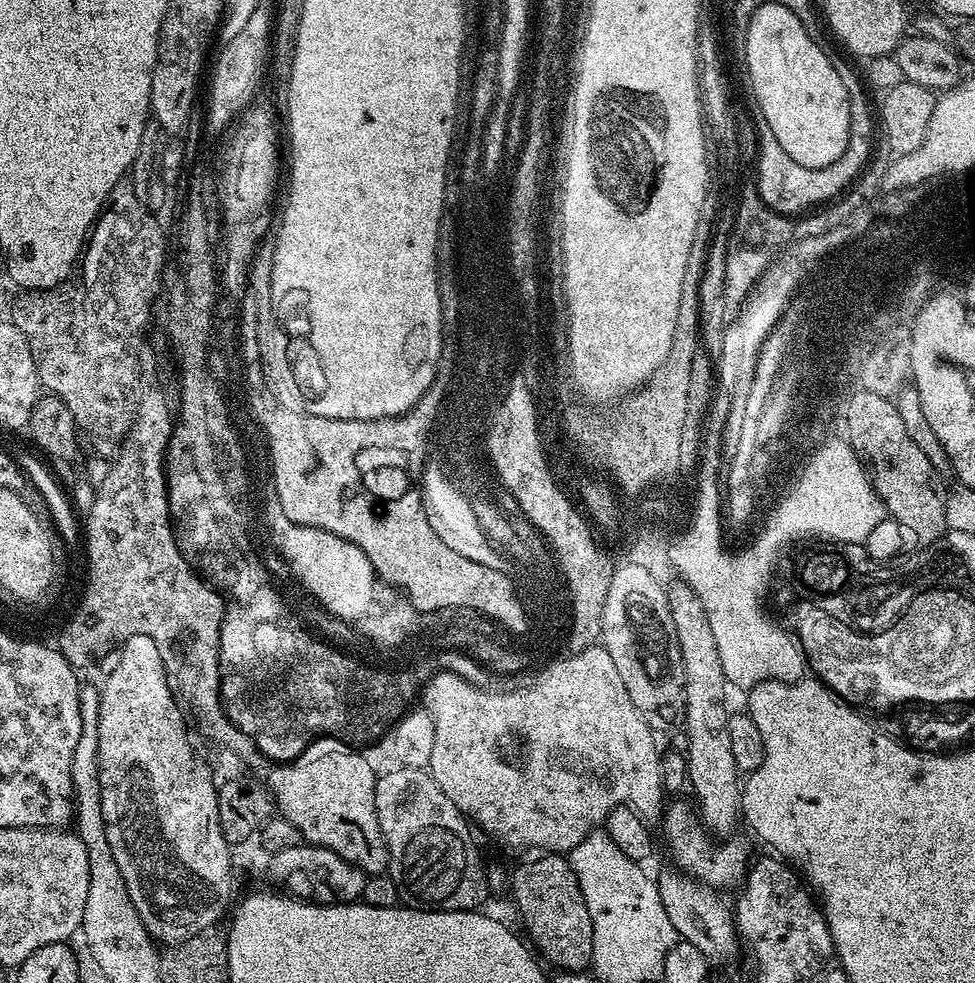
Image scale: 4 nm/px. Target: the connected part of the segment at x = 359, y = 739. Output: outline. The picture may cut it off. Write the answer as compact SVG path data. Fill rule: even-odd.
M284 634L284 640L276 640L272 648L276 648L276 656L284 652L284 656L280 656L280 664L272 664L276 672L268 672L268 664L248 664L248 668L240 664L240 672L236 672L236 676L228 672L228 660L236 660L236 656L232 656L228 648L220 648L220 704L230 723L238 726L242 734L248 735L260 753L273 762L291 762L301 756L313 740L321 738L343 740L353 746L368 746L392 728L408 708L404 703L408 692L404 692L404 688L400 688L400 692L396 692L396 688L388 692L388 684L360 684L360 668L349 660L340 660L328 648L316 648L316 644L312 644L312 648L292 648L292 636L287 634Z

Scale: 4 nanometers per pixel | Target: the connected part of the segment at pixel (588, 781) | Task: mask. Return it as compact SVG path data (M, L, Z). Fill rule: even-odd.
M442 671L442 678L437 678L437 676L433 675L431 679L424 684L422 688L422 699L424 698L424 702L422 702L422 704L423 707L427 709L429 715L432 716L434 726L433 752L430 754L426 768L427 771L432 773L434 782L438 782L442 794L446 794L446 798L450 798L450 802L454 802L454 806L458 809L460 815L471 821L475 827L477 824L482 831L489 832L494 839L501 840L502 843L509 844L512 848L536 848L532 850L543 850L548 854L571 853L572 848L578 846L578 842L582 842L582 838L586 838L591 832L597 831L597 829L607 821L608 815L612 813L613 808L626 807L630 810L634 810L639 814L640 819L645 822L653 822L652 820L659 821L666 811L666 793L662 786L662 770L660 769L662 752L661 749L656 749L657 737L654 735L652 729L648 727L648 723L642 718L642 714L638 714L634 702L630 702L630 694L626 694L626 686L622 686L622 678L591 678L590 676L574 675L571 672L557 672L547 677L547 679L542 679L542 682L538 682L538 686L535 686L535 688L536 690L534 690L534 686L528 682L523 685L523 688L516 688L513 692L487 692L487 687L471 684L471 682L464 680L463 675L457 678L457 680L454 680L454 672L450 671Z

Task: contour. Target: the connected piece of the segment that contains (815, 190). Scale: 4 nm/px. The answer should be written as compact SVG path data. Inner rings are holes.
M848 76L848 101L852 111L852 129L848 132L848 148L834 162L825 168L802 166L802 162L794 162L782 146L774 138L770 126L766 126L763 118L755 121L758 151L754 157L756 174L754 181L757 194L764 206L787 218L796 218L817 206L824 206L844 195L852 188L858 177L869 167L868 155L872 152L872 140L868 135L874 128L874 112L868 109L868 100L864 97L865 81L859 76ZM816 204L816 205L815 205ZM808 208L808 209L807 209Z

